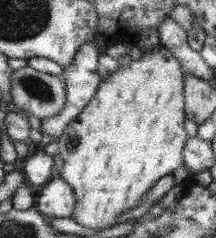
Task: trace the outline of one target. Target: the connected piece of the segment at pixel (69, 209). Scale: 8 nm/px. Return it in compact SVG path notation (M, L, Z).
M60 175L51 178L40 190L37 190L36 213L46 218L72 218L77 206L77 193Z

